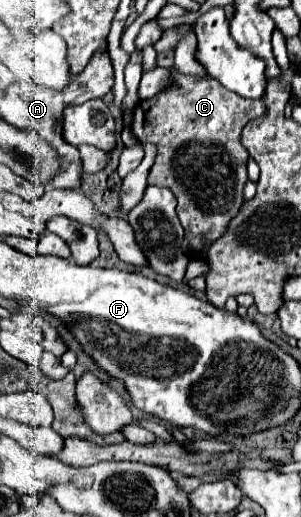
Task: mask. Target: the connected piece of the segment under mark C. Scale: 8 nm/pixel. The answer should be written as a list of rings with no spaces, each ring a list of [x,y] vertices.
[[[172,71],[176,89],[158,93],[146,101],[144,125],[138,129],[138,105],[134,107],[134,137],[140,143],[154,143],[158,153],[148,175],[148,185],[170,189],[178,199],[178,217],[186,231],[184,247],[188,253],[204,253],[204,249],[218,239],[230,219],[244,203],[244,183],[248,151],[240,143],[244,125],[264,115],[264,105],[258,99],[244,99],[230,93],[214,77],[186,77]]]

